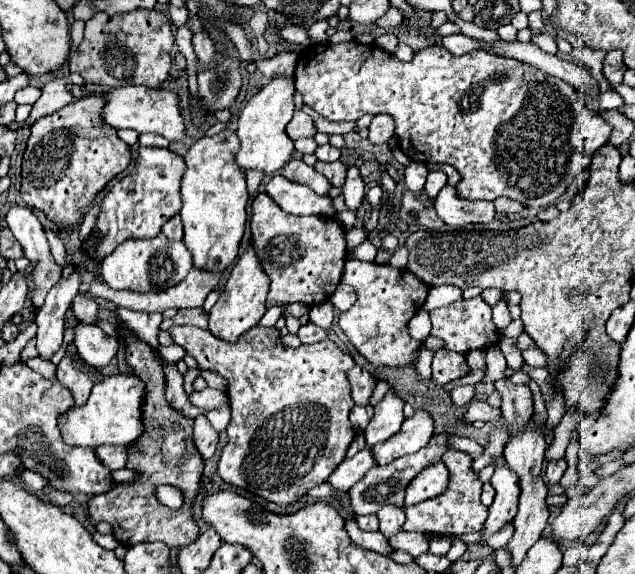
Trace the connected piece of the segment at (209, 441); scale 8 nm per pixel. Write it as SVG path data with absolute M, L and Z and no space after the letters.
M197 416L193 426L193 442L205 460L213 456L217 440L219 440L219 434L213 430L211 422L205 416Z

